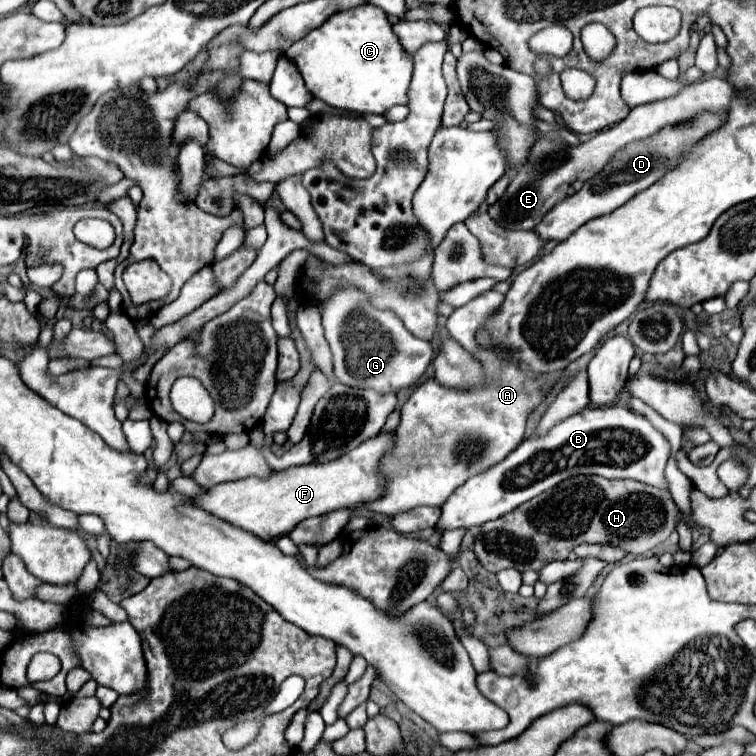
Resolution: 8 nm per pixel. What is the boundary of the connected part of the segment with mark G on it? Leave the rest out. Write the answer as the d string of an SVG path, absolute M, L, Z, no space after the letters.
M336 290L322 312L322 326L334 356L334 376L352 388L370 388L378 394L396 394L410 388L426 372L434 350L430 342L416 340L392 312L374 310L360 290Z

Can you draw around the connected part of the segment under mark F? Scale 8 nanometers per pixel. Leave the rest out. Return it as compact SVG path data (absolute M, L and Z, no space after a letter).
M378 434L362 442L352 452L328 464L308 464L274 472L268 480L248 478L236 482L222 482L204 494L192 498L192 504L228 524L234 524L262 540L278 540L288 534L300 520L322 516L332 510L358 506L376 500L382 494L382 476L378 474L380 456L392 446L392 434Z

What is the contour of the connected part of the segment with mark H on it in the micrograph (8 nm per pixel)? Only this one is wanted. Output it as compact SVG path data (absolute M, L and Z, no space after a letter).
M574 476L572 480L564 480L564 484L558 484L556 488L542 492L540 496L536 496L536 500L530 500L528 504L520 504L512 520L510 520L510 514L498 520L492 520L488 524L488 530L482 530L476 536L474 554L478 562L490 572L500 572L506 568L516 568L520 572L538 570L542 568L542 564L548 564L552 560L566 560L568 554L574 550L574 546L584 542L616 544L632 554L644 554L670 536L670 532L676 526L676 516L678 516L678 508L674 500L668 496L668 492L660 492L660 488L652 488L636 480Z

